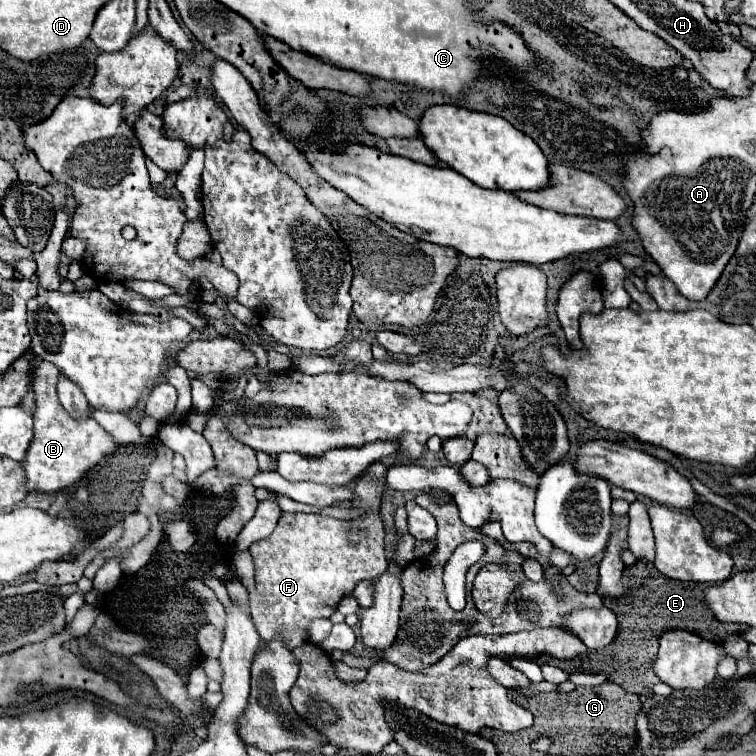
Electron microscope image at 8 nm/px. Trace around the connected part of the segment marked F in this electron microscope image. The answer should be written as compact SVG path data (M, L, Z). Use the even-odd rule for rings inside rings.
M373 462L367 468L367 474L363 480L359 480L353 486L353 498L351 498L351 508L363 510L363 516L351 518L351 520L339 520L331 516L321 516L321 514L283 514L279 518L277 528L273 530L271 536L253 542L249 546L249 552L255 562L255 594L251 596L251 618L253 624L259 632L259 636L267 642L275 636L275 632L283 632L287 646L295 648L297 644L303 644L307 640L307 626L313 618L329 618L335 610L337 604L343 596L351 594L353 588L361 580L377 578L381 572L387 568L387 558L383 554L383 522L379 516L379 506L381 506L381 496L385 492L383 486L383 476L387 474L387 466L383 462ZM351 530L363 532L367 536L359 536L357 542L351 540Z

